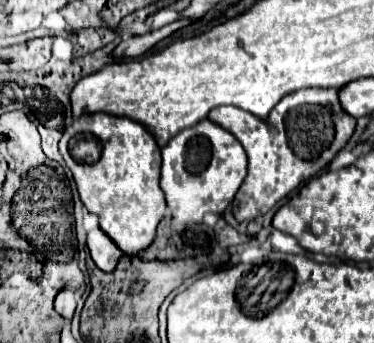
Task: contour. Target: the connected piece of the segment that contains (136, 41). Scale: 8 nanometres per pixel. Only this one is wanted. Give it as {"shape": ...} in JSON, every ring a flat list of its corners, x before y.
{"shape":[[175,20,159,30,153,30,153,32,147,32,143,36,133,36,129,40,123,40,115,50,113,50,113,56,115,58,121,58,121,56,129,56,129,58,135,58,135,56,141,56,145,54,149,48,153,48,159,40,167,38,169,34,173,34,175,30,179,30,181,26,189,24,191,20]]}

